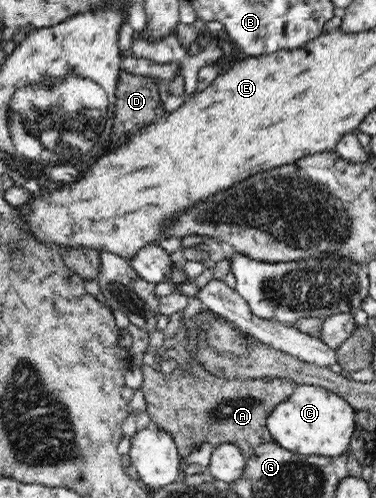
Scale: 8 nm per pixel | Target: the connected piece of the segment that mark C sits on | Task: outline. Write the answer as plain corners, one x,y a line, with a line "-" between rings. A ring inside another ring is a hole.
298,384
295,391
285,401
278,403
266,419
272,441
287,451
334,458
349,449
355,424
353,407
340,395
325,387
303,384

